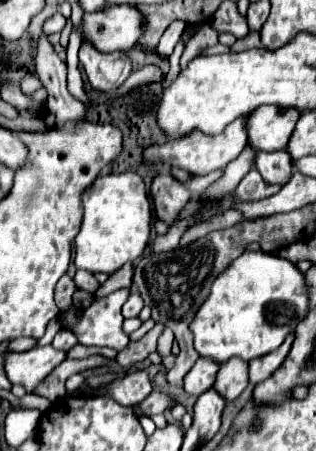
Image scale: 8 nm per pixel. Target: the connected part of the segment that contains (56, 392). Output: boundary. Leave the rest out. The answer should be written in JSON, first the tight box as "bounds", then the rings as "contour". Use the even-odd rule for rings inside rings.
{"bounds":[38,355,114,401],"contour":[[[90,355],[86,359],[66,359],[64,363],[60,363],[46,379],[44,383],[40,383],[38,387],[38,395],[42,397],[48,397],[50,401],[56,401],[56,399],[62,399],[66,395],[66,379],[74,373],[82,373],[86,369],[94,369],[94,367],[102,367],[102,365],[108,365],[112,363],[114,359],[108,359],[108,357],[102,357],[102,355]]]}

